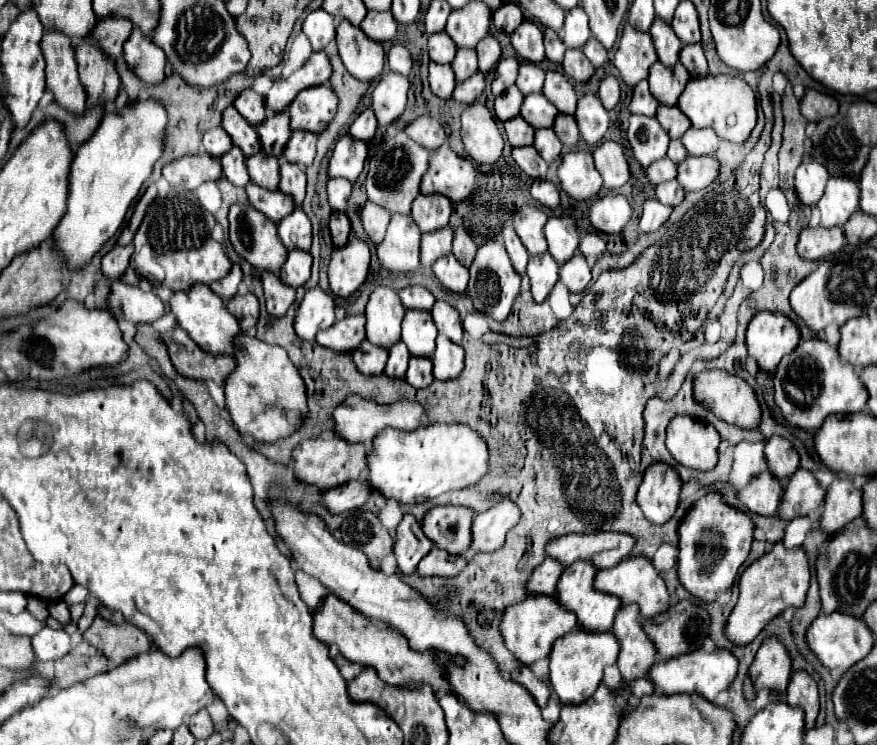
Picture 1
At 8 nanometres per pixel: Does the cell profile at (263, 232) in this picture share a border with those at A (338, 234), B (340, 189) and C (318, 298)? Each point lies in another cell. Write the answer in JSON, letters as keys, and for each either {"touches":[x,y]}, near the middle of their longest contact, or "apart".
{"A":"apart","B":"apart","C":"apart"}

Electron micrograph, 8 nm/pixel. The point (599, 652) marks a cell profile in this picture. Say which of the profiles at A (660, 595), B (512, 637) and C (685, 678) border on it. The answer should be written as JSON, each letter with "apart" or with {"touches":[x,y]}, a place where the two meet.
{"A":"apart","B":{"touches":[557,639]},"C":"apart"}

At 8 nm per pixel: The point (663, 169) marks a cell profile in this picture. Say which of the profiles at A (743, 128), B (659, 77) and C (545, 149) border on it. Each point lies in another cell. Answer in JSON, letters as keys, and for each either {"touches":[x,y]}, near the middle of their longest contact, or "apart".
{"A":"apart","B":"apart","C":"apart"}

